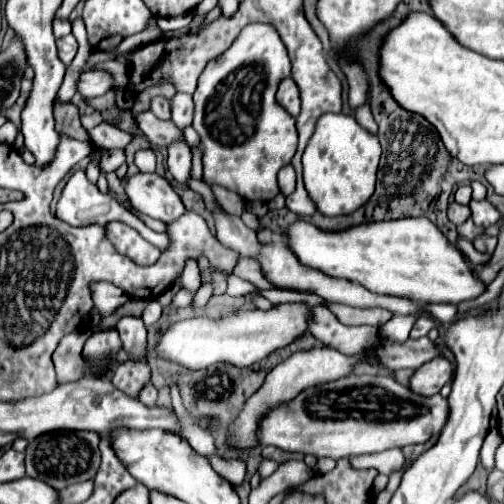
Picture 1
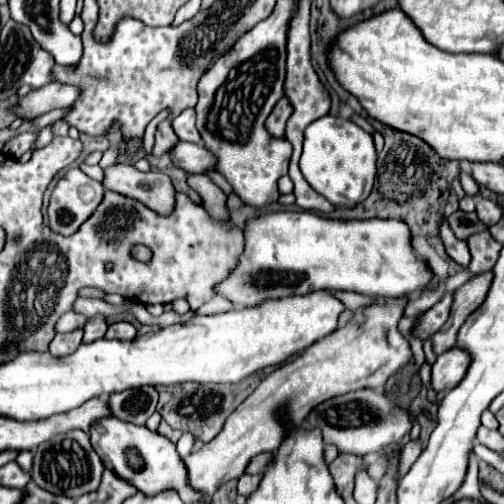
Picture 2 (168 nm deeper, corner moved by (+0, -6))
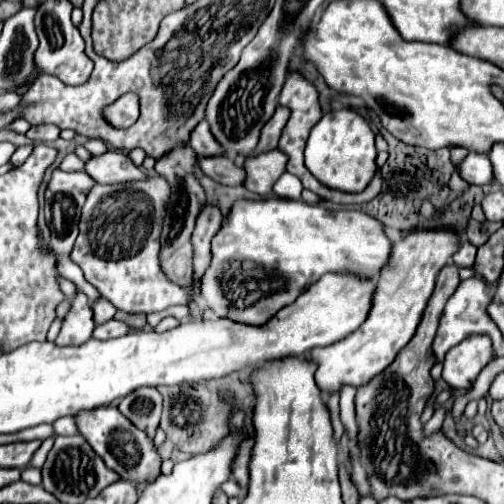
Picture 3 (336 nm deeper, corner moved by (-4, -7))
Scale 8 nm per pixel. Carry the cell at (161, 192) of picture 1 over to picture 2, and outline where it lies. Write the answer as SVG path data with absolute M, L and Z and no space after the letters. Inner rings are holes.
M115 162L103 170L103 186L123 196L143 202L147 208L169 214L175 206L175 188L163 172L139 172L131 164Z

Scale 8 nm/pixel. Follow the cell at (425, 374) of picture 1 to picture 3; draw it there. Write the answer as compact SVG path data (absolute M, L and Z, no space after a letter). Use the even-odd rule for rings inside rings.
M475 335L447 351L443 361L443 381L451 389L471 389L481 369L491 361L491 339Z

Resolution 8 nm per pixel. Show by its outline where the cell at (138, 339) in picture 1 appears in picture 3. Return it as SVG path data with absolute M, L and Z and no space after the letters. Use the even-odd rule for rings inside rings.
M107 321L103 325L97 325L95 331L93 331L93 337L95 339L115 339L115 337L121 337L121 335L127 335L131 331L131 327L127 323L121 323L121 321Z

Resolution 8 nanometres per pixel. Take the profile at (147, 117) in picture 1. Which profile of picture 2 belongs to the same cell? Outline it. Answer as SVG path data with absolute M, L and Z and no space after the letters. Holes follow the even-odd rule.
M179 142L171 150L171 160L189 174L207 174L209 170L215 170L217 164L217 158L203 144L191 142Z

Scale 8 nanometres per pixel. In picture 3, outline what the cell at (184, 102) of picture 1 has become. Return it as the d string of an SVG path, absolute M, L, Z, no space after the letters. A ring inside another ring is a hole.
M205 119L191 131L189 145L193 147L193 151L199 157L213 157L213 155L221 155L223 153L223 149L219 147L219 143L215 141L215 137L211 135L209 123Z

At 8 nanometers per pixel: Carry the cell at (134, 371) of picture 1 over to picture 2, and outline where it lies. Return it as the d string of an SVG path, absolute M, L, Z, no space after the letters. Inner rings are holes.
M147 386L145 390L123 390L109 396L111 414L123 422L139 424L143 426L147 418L155 412L159 394L153 386Z

